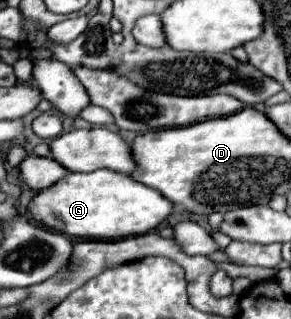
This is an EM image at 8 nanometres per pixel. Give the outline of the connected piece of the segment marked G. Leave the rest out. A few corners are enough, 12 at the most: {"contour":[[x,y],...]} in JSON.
{"contour":[[69,173],[35,221],[83,239],[153,231],[175,205],[131,175]]}

